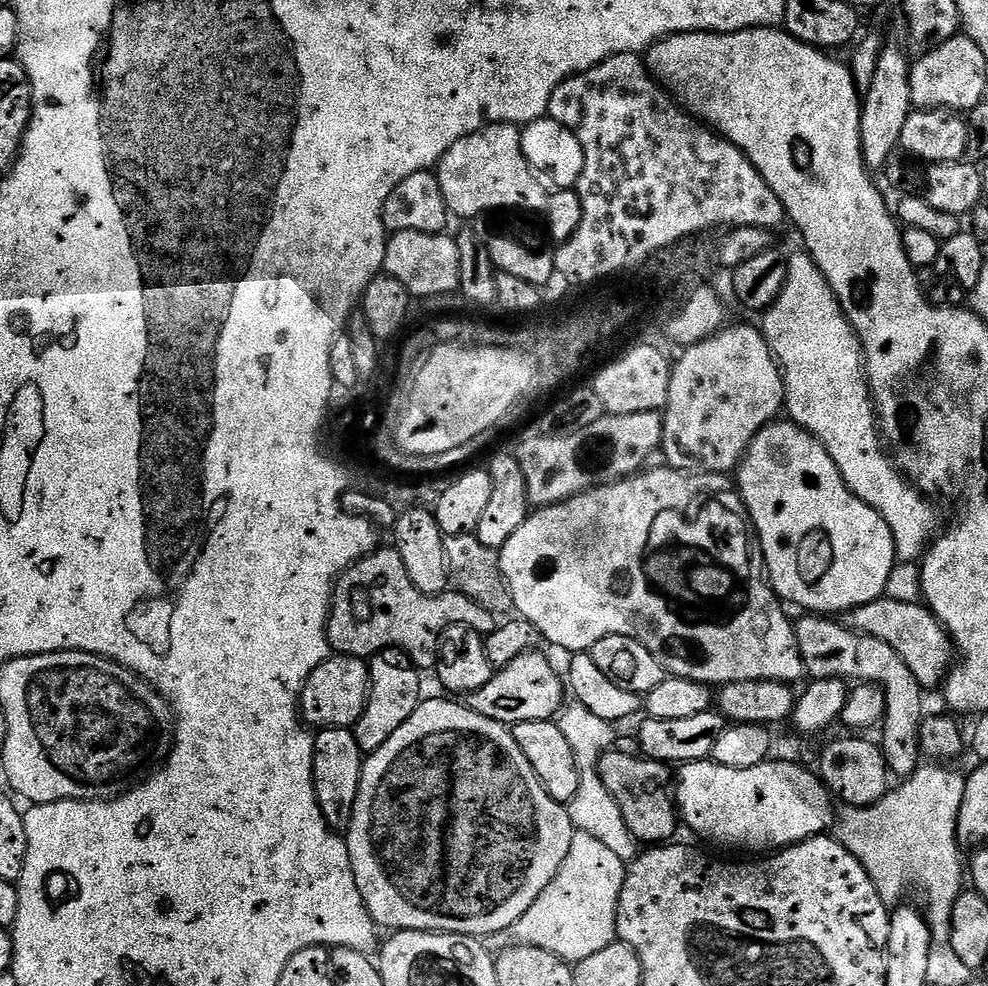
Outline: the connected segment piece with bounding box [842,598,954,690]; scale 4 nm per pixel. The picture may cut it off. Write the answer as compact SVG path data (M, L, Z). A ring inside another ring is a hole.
M881 598L851 608L843 613L842 622L854 632L878 638L878 642L886 642L886 646L894 646L894 654L898 654L898 658L910 666L910 674L918 678L921 689L939 689L954 663L952 637L940 625L940 619L923 603L908 598Z

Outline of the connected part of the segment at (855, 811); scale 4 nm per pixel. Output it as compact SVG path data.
M952 766L928 767L932 768L917 768L914 775L901 783L904 784L901 788L893 787L885 792L876 804L867 804L864 808L841 807L834 820L834 836L842 846L846 846L846 850L850 850L850 854L854 854L854 858L858 858L858 862L862 862L884 904L899 905L903 901L900 899L911 888L917 888L928 903L926 919L931 935L944 938L952 924L954 902L958 902L966 884L966 860L960 857L962 845L956 839L958 810L962 806L962 794L966 794L966 779L963 775L959 776Z

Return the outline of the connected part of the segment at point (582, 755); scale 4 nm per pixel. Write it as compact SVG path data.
M572 702L561 711L558 723L566 742L570 742L570 750L574 750L574 762L578 766L579 782L578 794L574 794L571 804L567 805L568 813L572 819L572 826L576 832L590 834L590 838L598 838L610 851L618 854L618 858L631 862L638 855L638 841L626 826L622 818L622 810L618 810L618 802L610 798L610 790L602 786L600 777L600 759L605 752L613 747L613 725L598 718L586 706Z

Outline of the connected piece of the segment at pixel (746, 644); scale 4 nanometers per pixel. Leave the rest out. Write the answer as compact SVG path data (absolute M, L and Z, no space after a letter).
M670 467L652 471L641 470L634 476L626 476L612 484L601 484L598 488L591 488L588 492L572 496L560 504L552 504L549 508L536 508L526 518L526 522L518 526L510 542L506 542L506 546L499 549L500 565L512 595L515 611L523 619L530 621L543 639L545 636L550 643L565 648L568 654L588 652L607 636L625 636L642 642L642 646L646 646L646 650L650 650L650 654L654 654L654 658L662 662L665 673L687 680L697 680L700 684L723 686L739 680L780 680L783 684L792 684L797 682L796 680L805 679L804 659L798 650L793 621L788 621L788 616L784 613L785 605L772 591L772 585L766 579L765 569L760 566L752 568L758 564L760 539L743 503L732 504L732 500L728 500L728 508L736 508L736 520L728 520L728 528L720 532L720 540L716 540L716 544L696 544L696 548L680 548L680 544L672 544L672 524L668 524L668 507L682 495L682 488L679 488L680 476L681 473L677 469Z

